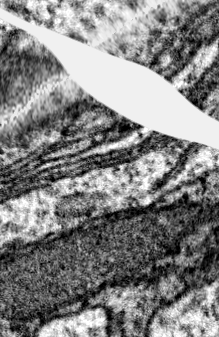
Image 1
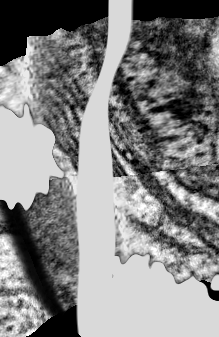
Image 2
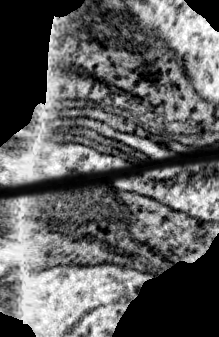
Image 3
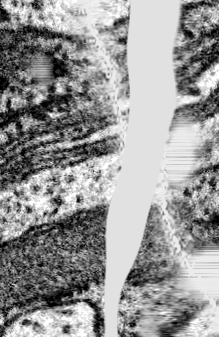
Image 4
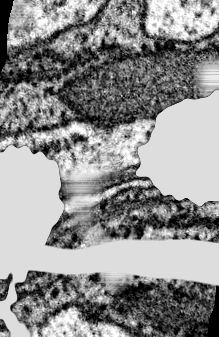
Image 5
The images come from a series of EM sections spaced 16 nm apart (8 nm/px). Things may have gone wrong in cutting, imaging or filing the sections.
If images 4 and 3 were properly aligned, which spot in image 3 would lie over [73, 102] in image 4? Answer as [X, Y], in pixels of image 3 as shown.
[140, 104]

